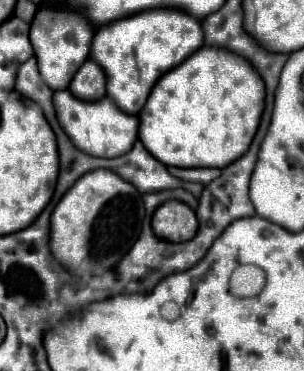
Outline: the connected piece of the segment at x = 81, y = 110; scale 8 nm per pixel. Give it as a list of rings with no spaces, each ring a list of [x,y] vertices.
[[[58,91],[54,93],[54,109],[58,113],[58,123],[62,125],[64,133],[70,137],[74,147],[86,155],[120,157],[122,153],[128,153],[138,139],[138,117],[118,111],[116,105],[108,101],[108,97],[86,103],[72,97],[70,91]]]

